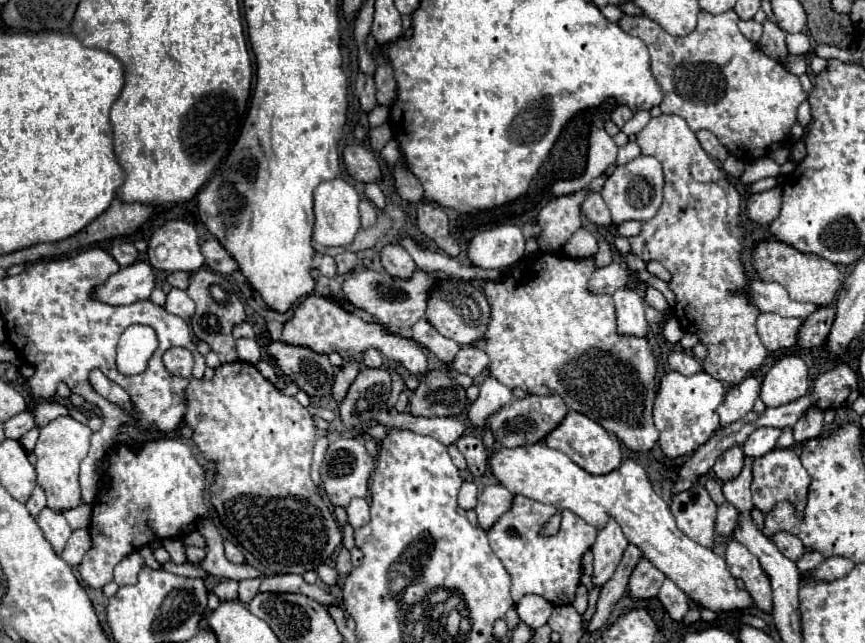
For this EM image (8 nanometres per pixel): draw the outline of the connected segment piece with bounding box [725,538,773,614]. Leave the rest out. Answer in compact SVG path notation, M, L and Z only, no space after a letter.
M735 538L729 540L725 562L733 578L741 578L745 582L745 590L751 594L755 606L763 612L771 612L773 600L771 600L771 584L767 574L761 570L757 556L753 556L743 544L739 544Z

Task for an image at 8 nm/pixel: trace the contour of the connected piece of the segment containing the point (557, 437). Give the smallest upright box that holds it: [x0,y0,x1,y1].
[545,412,621,474]

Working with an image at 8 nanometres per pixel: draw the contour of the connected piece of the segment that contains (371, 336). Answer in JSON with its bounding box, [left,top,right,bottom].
[281,294,427,374]

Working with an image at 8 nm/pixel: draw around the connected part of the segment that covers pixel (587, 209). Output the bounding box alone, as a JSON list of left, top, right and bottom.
[581,192,613,226]

